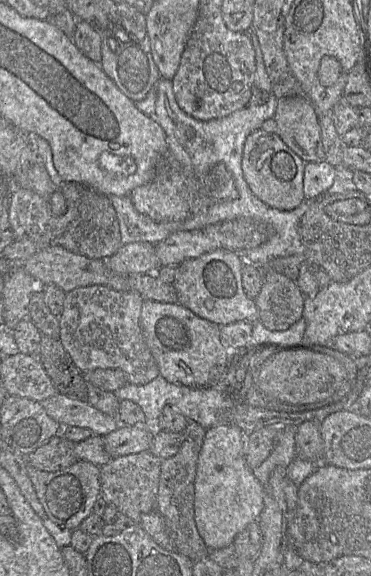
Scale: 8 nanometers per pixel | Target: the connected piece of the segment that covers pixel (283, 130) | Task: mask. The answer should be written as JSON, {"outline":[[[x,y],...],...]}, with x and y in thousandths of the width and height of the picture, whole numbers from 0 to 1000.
{"outline":[[[822,167],[747,172],[744,233],[822,283],[876,278],[857,203]]]}

